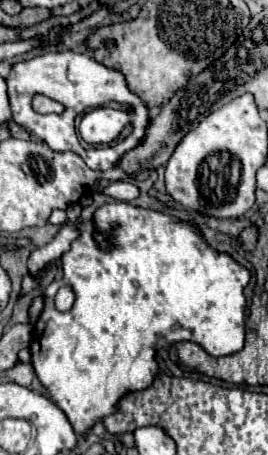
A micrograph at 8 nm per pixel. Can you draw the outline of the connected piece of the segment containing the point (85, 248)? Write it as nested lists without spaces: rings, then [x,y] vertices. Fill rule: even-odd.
[[[110,202],[110,204],[104,204],[100,206],[96,212],[94,212],[94,218],[90,222],[84,222],[78,226],[78,238],[72,242],[70,250],[62,254],[60,258],[60,264],[62,264],[62,282],[64,284],[50,284],[44,292],[44,310],[38,318],[38,322],[34,324],[34,330],[32,330],[32,344],[30,344],[30,350],[32,350],[32,366],[36,370],[36,376],[38,380],[48,388],[52,400],[64,410],[64,414],[68,416],[72,428],[76,428],[76,432],[86,432],[96,420],[102,420],[104,416],[116,412],[116,404],[118,400],[128,392],[128,390],[142,390],[142,388],[148,388],[152,384],[152,378],[156,376],[156,370],[158,370],[158,364],[156,364],[156,353],[158,348],[162,348],[164,344],[170,344],[170,342],[180,342],[180,340],[188,340],[188,342],[196,342],[200,344],[210,356],[230,356],[230,354],[236,354],[242,346],[244,346],[244,324],[246,324],[246,296],[244,296],[244,286],[250,282],[250,272],[238,264],[228,252],[220,252],[216,248],[212,248],[206,238],[202,236],[202,232],[198,228],[194,228],[192,224],[184,222],[184,220],[178,220],[174,216],[168,216],[168,214],[162,214],[158,210],[152,210],[152,208],[138,208],[138,206],[132,206],[128,202]],[[94,232],[100,232],[100,234],[106,234],[108,236],[108,244],[110,244],[110,250],[102,250],[98,246],[98,242],[94,240]],[[60,286],[70,286],[74,290],[74,306],[68,310],[68,312],[58,312],[56,306],[54,306],[54,296],[58,292]]]

